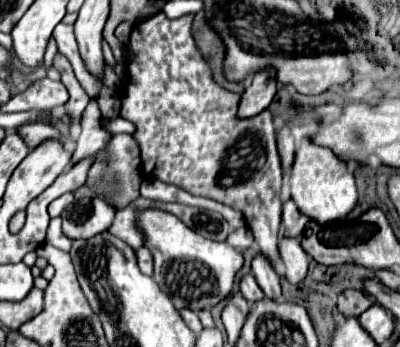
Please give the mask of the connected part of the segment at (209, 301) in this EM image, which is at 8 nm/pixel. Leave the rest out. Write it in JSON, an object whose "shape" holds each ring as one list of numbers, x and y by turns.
{"shape":[[146,209,138,217,138,225,146,235,144,247,148,247,154,257,152,277,172,299,176,309,190,309,198,313,202,309,212,309,232,293,236,273,244,265,244,255,240,249,230,247,226,241,218,243,206,239,188,229,178,217,164,211]]}

